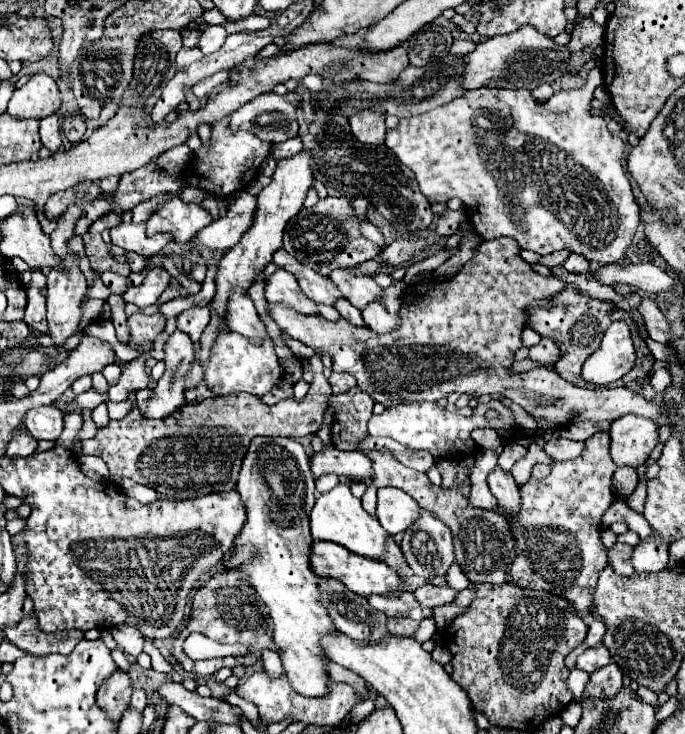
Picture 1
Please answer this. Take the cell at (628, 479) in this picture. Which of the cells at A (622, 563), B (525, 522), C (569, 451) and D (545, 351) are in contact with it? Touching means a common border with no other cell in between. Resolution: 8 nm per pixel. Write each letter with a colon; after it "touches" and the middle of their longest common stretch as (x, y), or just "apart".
A: apart
B: touches (611, 483)
C: apart
D: apart

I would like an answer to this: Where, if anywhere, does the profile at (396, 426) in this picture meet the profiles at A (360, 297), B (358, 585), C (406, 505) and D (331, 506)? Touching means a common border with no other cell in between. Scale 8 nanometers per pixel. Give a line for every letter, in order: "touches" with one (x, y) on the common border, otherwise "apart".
A: apart
B: apart
C: apart
D: apart

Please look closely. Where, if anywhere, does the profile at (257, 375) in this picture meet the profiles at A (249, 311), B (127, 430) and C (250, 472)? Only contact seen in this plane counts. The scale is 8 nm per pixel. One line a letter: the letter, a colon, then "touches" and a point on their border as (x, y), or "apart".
A: touches (246, 339)
B: touches (240, 392)
C: apart

